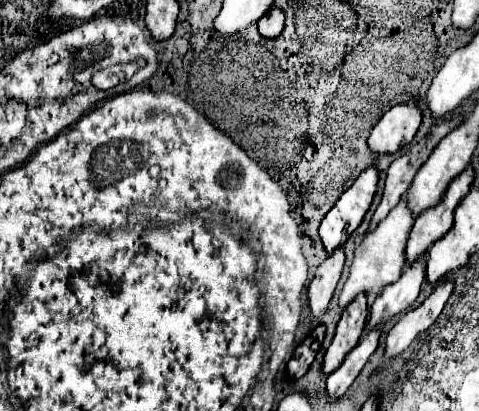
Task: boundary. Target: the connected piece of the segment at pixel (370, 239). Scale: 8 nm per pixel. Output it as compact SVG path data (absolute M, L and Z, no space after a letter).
M407 194L401 196L399 204L387 214L387 218L383 218L371 232L365 234L363 242L357 246L355 250L355 260L351 264L351 270L349 270L349 278L343 286L343 292L341 292L341 298L339 298L339 308L343 310L359 292L365 292L367 294L367 300L373 302L379 292L383 290L383 286L399 280L405 264L407 264L407 258L405 258L405 246L407 246L407 238L409 238L409 232L413 228L413 212L409 210L407 206Z

